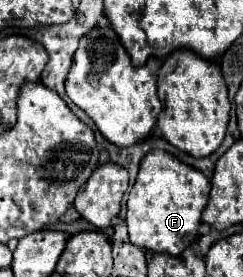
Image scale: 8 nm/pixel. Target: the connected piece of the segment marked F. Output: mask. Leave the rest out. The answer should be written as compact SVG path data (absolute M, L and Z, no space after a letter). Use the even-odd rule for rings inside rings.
M166 150L148 152L138 170L138 178L128 194L128 234L130 240L152 252L182 254L184 248L192 246L198 238L198 226L202 210L208 202L210 180L200 170L184 164Z

